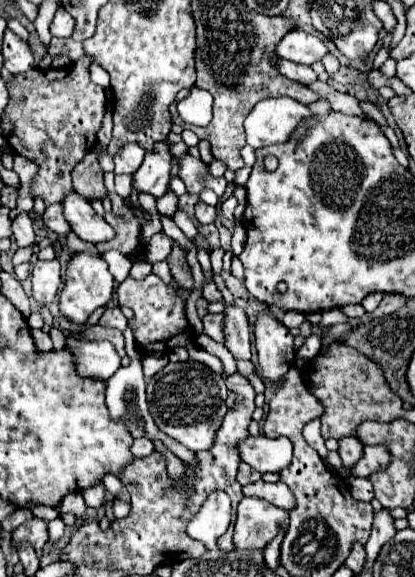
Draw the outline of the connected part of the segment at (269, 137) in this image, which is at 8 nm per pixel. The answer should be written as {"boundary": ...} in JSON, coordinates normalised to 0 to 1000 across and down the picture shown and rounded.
{"boundary":[[[639,170],[590,205],[595,250],[619,256],[687,246],[749,194],[706,170]]]}

